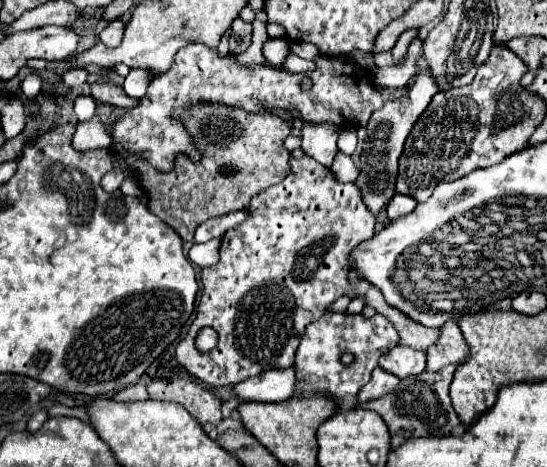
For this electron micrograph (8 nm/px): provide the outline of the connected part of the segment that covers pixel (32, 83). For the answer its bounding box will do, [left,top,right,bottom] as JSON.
[21,71,43,99]

